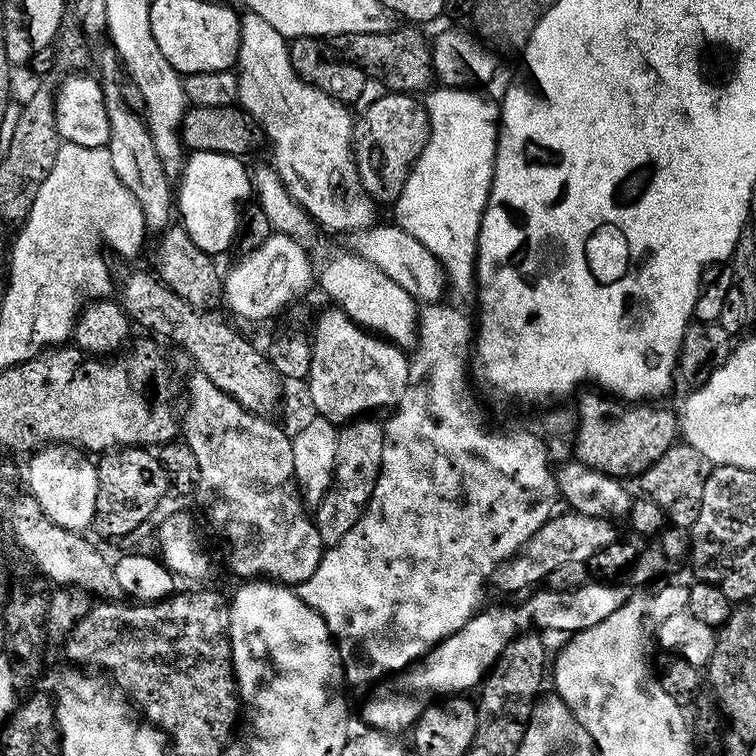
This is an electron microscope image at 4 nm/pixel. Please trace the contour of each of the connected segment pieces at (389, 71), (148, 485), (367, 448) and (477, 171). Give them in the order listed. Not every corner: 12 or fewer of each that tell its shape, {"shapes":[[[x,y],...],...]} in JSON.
{"shapes":[[[419,27],[341,34],[333,53],[389,92],[434,84]],[[144,446],[99,457],[94,524],[130,535],[170,492]],[[384,429],[337,431],[332,485],[314,508],[325,546],[355,526],[374,494]],[[514,76],[427,93],[394,202],[464,304]]]}

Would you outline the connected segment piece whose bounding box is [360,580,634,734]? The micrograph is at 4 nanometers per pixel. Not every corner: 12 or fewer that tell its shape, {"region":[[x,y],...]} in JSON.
{"region":[[622,582],[543,588],[485,607],[377,685],[369,729],[411,729],[426,694],[475,689],[516,635],[575,634],[634,594]]}

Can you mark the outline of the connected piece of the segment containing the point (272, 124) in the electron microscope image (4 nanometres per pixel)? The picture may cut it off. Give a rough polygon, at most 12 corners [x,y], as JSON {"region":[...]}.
{"region":[[240,16],[239,107],[321,229],[371,228],[353,113],[298,78],[289,41]]}

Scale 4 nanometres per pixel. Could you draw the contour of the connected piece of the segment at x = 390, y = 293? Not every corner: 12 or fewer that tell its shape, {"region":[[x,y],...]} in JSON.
{"region":[[350,250],[318,284],[361,328],[416,342],[418,304]]}

